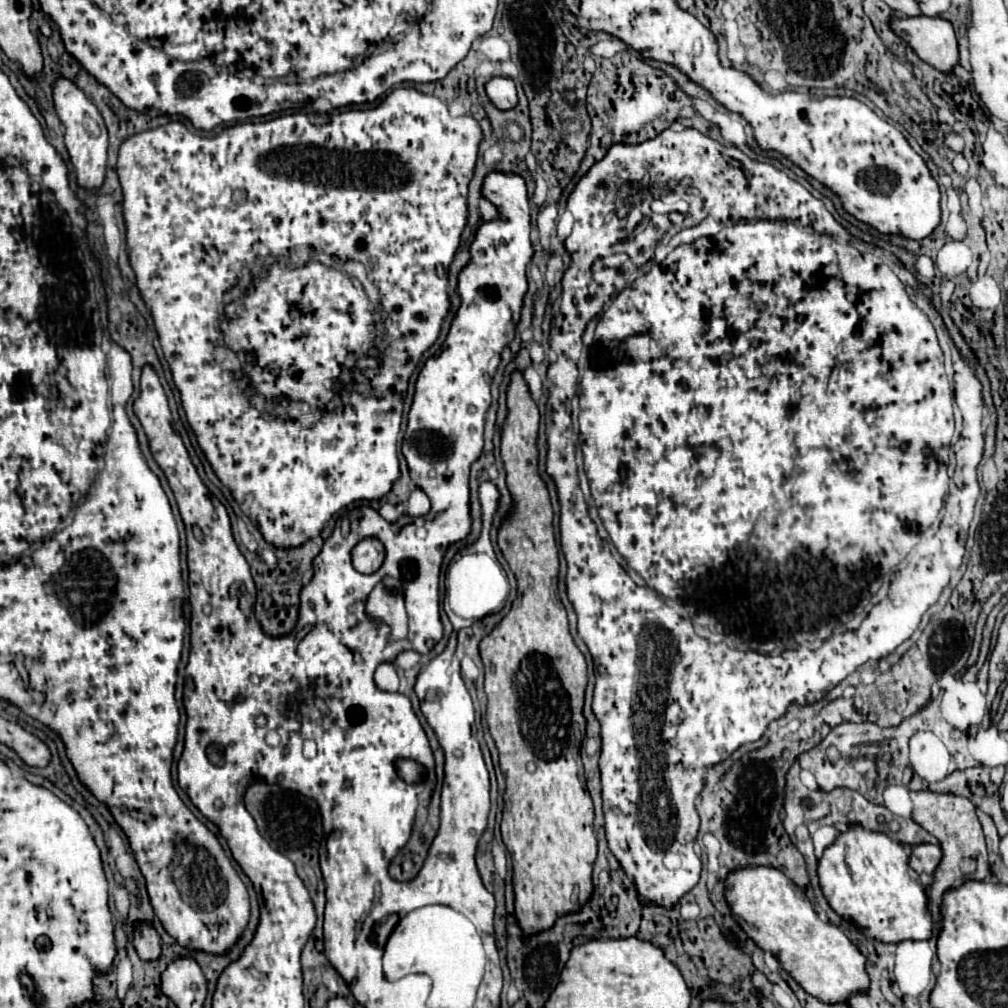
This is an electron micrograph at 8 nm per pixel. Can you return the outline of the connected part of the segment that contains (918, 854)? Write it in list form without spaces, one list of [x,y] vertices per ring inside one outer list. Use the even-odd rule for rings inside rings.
[[[930,843],[912,845],[912,853],[910,853],[910,861],[908,863],[916,873],[932,875],[936,865],[940,863],[940,847],[938,845],[930,845]]]

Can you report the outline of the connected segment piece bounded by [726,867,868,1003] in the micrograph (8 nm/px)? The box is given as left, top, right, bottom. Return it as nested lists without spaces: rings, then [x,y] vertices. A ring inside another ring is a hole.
[[[738,867],[738,871],[730,871],[726,877],[726,903],[730,903],[730,911],[734,921],[746,931],[746,935],[762,949],[770,951],[784,971],[810,995],[822,999],[824,1003],[842,1003],[848,1001],[852,993],[864,993],[868,989],[868,973],[864,969],[866,957],[850,943],[842,929],[832,923],[820,921],[804,891],[796,887],[782,871],[774,867]]]

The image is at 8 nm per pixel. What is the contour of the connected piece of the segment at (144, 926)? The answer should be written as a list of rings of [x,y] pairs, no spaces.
[[[136,923],[136,933],[134,933],[134,947],[140,959],[144,961],[156,961],[160,959],[160,937],[156,929],[150,923]]]

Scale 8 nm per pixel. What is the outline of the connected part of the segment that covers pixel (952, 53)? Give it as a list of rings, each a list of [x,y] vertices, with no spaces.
[[[892,15],[890,29],[902,41],[906,41],[922,61],[936,67],[938,71],[948,73],[954,65],[958,65],[956,33],[946,19],[926,15]]]

